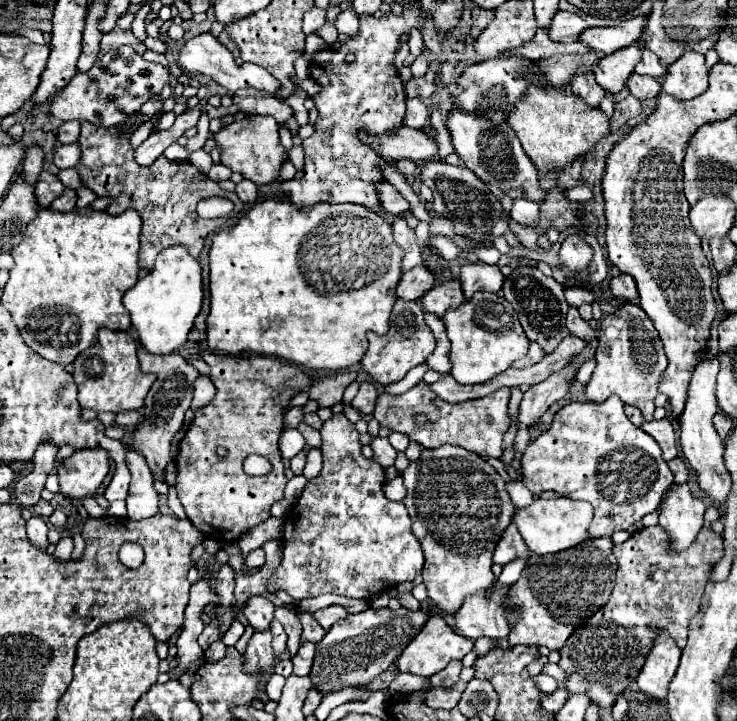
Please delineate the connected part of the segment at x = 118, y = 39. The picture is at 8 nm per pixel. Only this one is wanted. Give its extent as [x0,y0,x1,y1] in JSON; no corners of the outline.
[99,27,145,55]

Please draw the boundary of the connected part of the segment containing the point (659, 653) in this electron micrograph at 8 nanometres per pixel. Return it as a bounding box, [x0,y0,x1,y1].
[637,633,681,699]

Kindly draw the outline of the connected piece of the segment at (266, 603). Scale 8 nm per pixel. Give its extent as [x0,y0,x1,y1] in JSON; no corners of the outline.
[245,595,275,631]

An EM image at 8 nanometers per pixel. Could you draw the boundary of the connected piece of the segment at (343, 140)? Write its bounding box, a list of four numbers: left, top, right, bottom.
[281,7,421,211]

